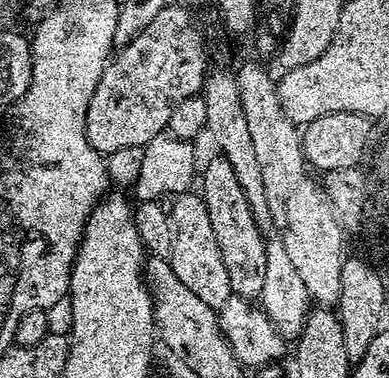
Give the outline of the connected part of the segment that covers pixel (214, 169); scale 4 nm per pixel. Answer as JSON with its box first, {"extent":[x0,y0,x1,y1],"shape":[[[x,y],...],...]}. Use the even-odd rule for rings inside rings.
{"extent":[200,154,267,302],"shape":[[[221,154],[205,164],[205,173],[200,173],[200,195],[211,214],[211,230],[215,230],[215,242],[219,242],[219,254],[223,254],[223,267],[227,270],[227,282],[231,284],[231,293],[241,296],[250,302],[256,301],[263,288],[263,277],[266,273],[267,254],[265,253],[266,237],[263,229],[257,224],[248,205],[242,186],[235,178],[231,163]]]}

